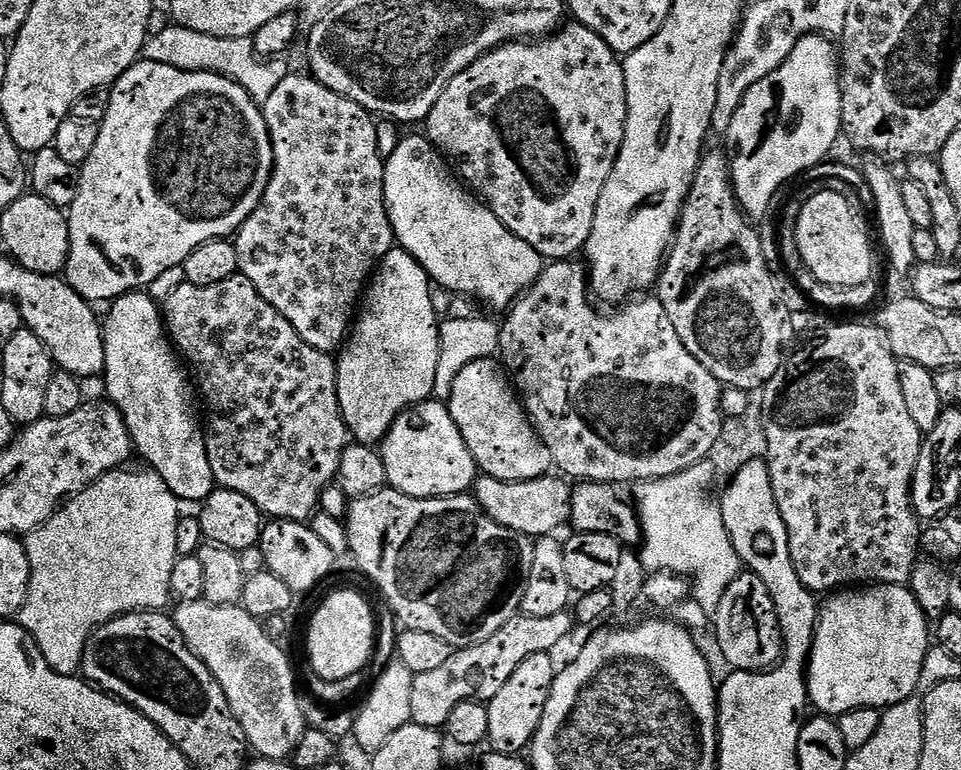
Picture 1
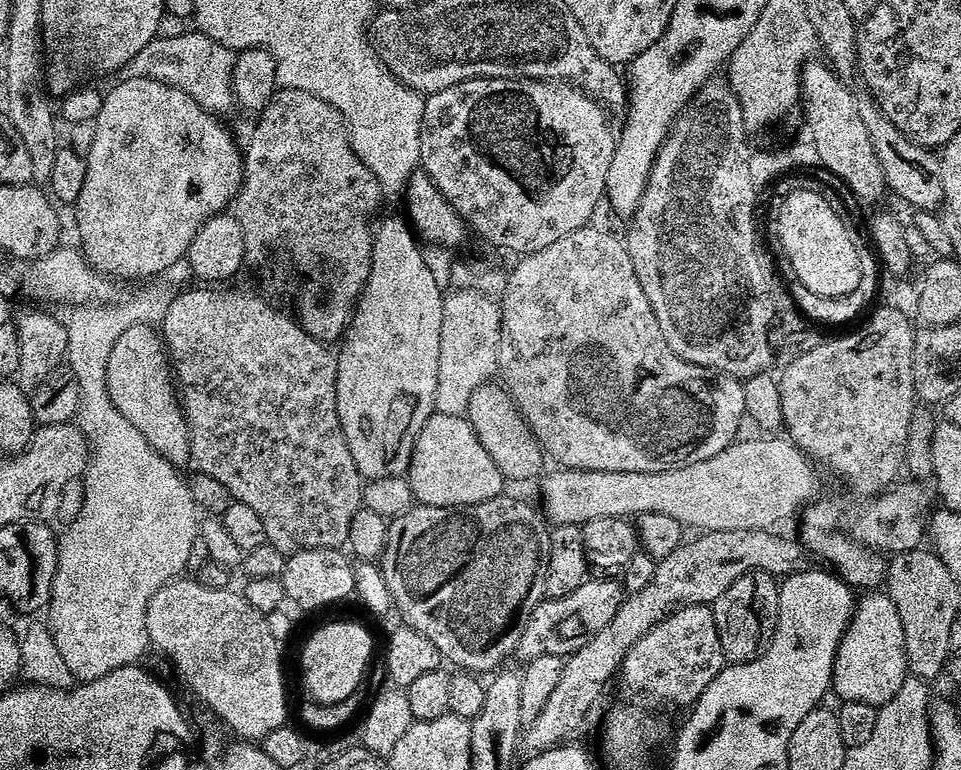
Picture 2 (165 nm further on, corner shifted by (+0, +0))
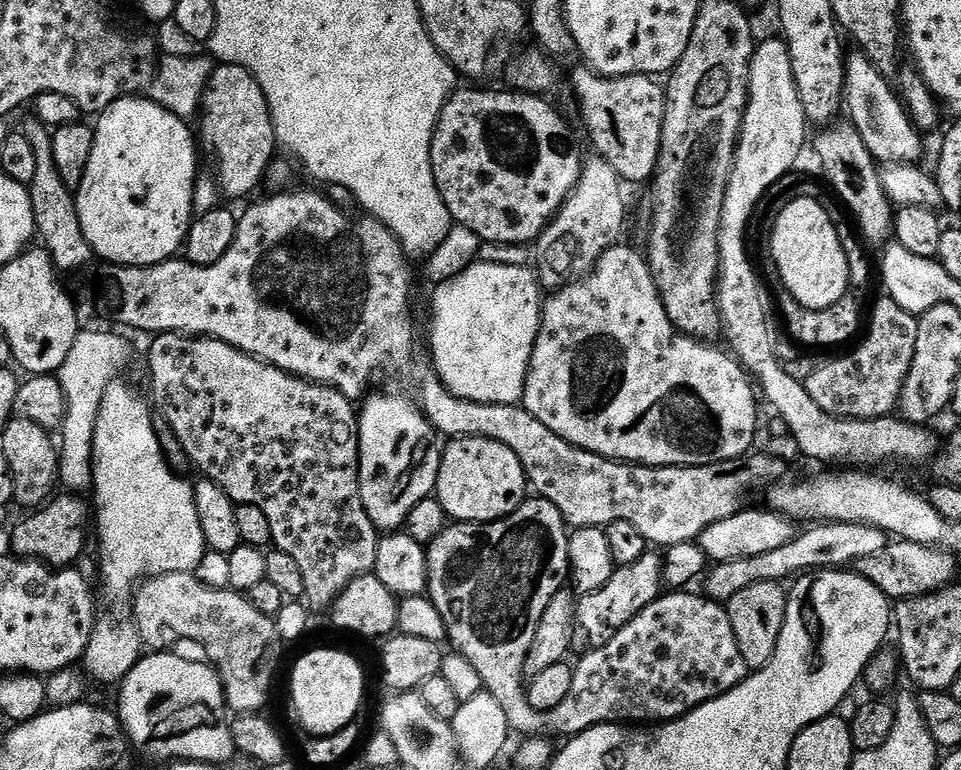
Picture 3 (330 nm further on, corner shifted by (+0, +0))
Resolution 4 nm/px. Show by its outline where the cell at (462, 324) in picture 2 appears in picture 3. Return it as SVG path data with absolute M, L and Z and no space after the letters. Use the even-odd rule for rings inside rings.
M476 260L462 272L435 285L432 296L430 352L433 371L455 397L483 404L517 404L523 399L528 362L540 328L542 286L535 271L526 266Z

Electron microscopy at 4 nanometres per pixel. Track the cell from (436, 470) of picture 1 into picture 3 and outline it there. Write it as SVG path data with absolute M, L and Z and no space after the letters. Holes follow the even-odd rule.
M461 436L445 444L448 445L446 445L445 448L443 446L442 451L439 453L440 469L437 472L437 482L434 496L437 500L440 501L441 507L453 521L467 522L469 524L488 524L491 520L497 520L506 514L510 514L517 506L524 503L526 499L524 488L527 489L529 487L528 477L524 474L524 467L522 466L522 462L518 462L518 454L514 454L514 450L510 450L510 446L502 446L502 442L494 442L493 440L482 438L481 436L478 438L466 438L465 436Z

